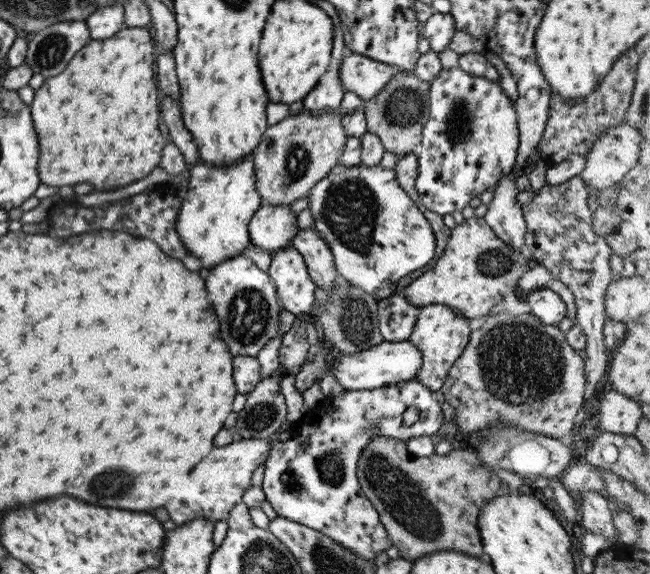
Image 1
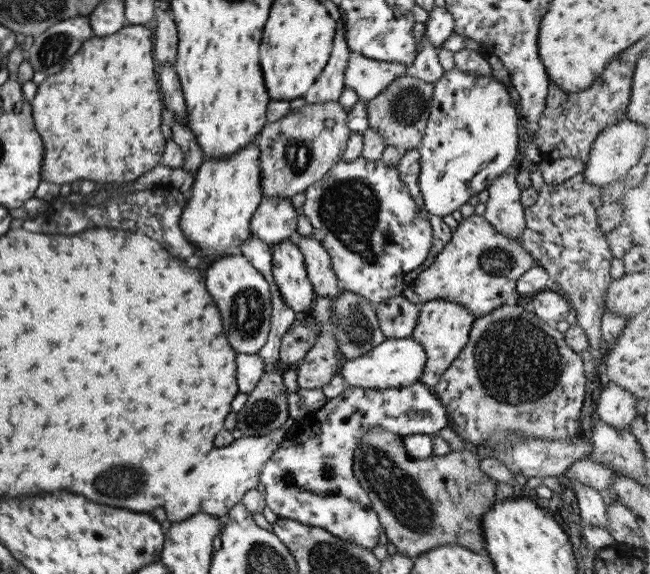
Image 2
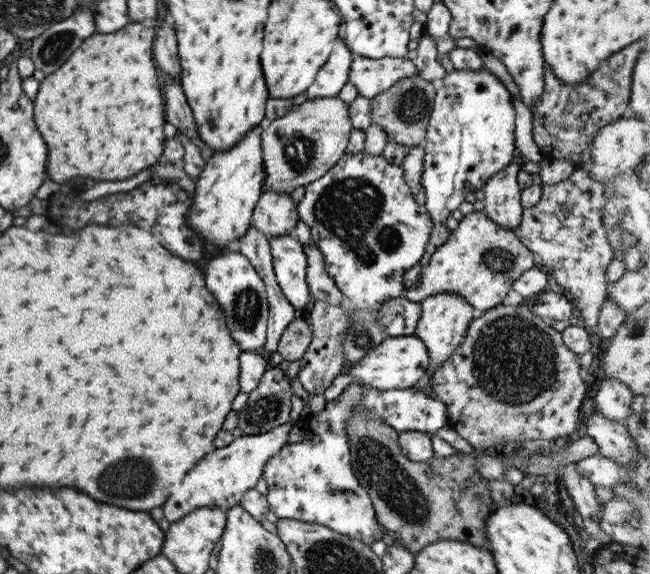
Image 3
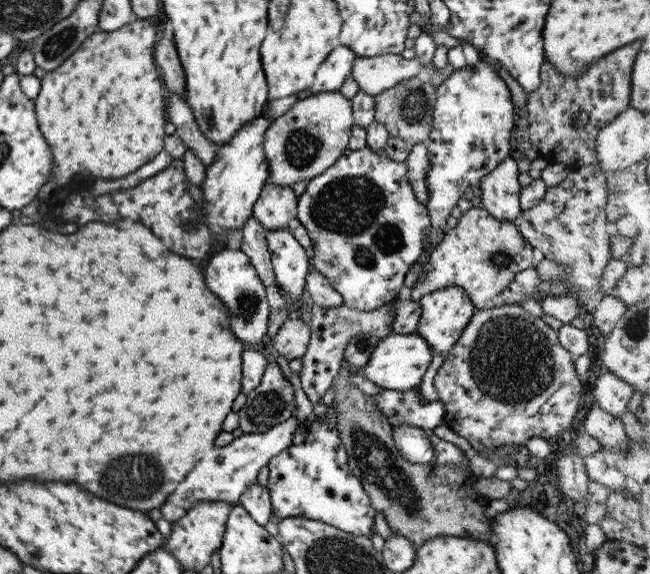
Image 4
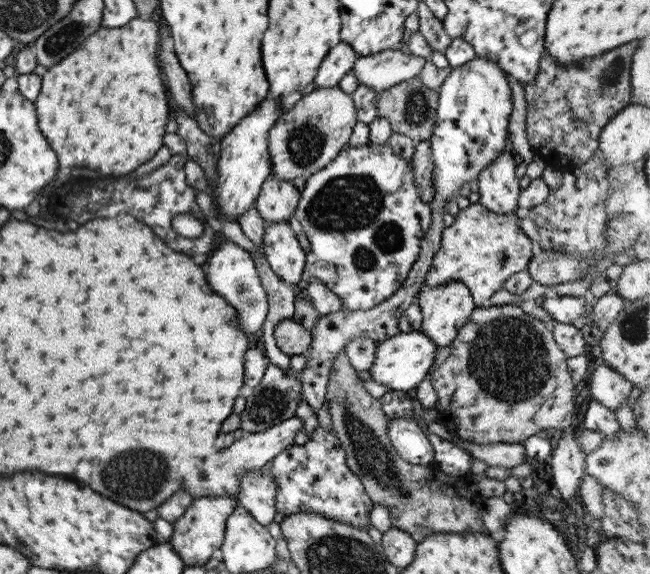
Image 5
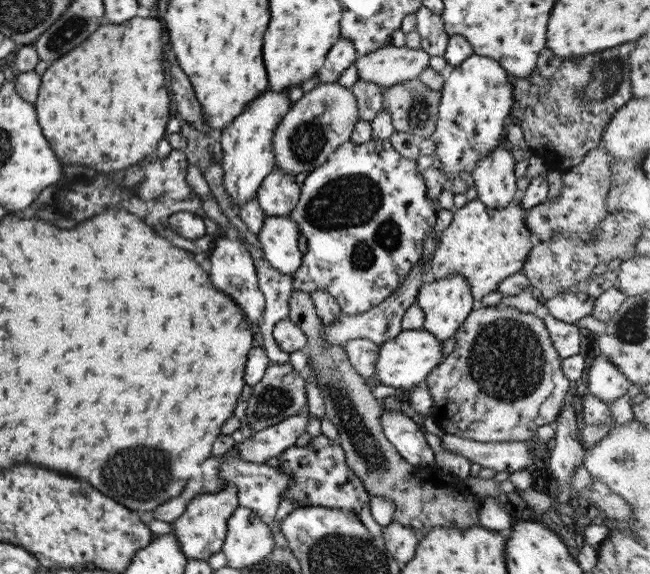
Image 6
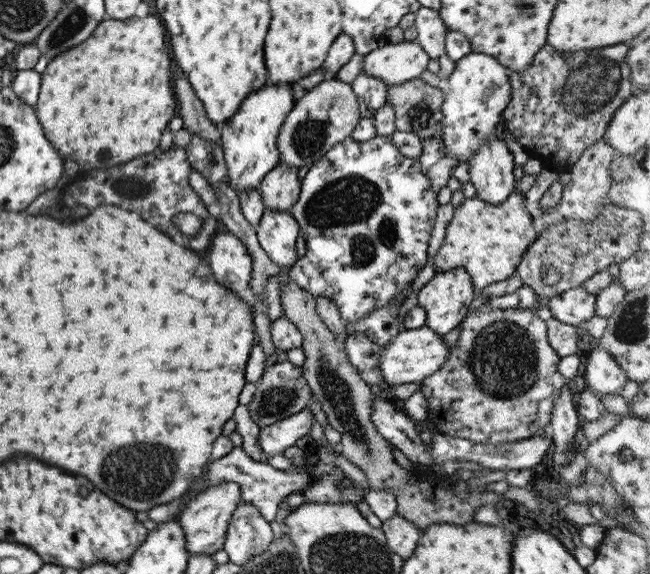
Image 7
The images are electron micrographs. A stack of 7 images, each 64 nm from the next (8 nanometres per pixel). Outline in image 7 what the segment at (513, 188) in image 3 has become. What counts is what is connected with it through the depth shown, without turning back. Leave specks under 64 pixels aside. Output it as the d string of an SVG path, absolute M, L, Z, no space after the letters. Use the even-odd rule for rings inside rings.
M495 134L487 136L487 142L483 144L476 152L468 159L467 172L469 181L475 188L475 196L487 204L499 204L503 202L511 194L514 188L514 180L512 168L514 167L512 154L506 148L503 140L499 140Z

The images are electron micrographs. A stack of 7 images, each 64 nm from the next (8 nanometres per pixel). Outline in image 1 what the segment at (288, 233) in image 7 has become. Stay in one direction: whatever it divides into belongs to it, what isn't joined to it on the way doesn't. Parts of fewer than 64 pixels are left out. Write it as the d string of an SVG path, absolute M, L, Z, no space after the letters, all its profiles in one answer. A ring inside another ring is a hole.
M293 246L275 252L266 273L273 280L282 308L291 312L296 319L313 314L313 288L316 286L308 275L302 256Z

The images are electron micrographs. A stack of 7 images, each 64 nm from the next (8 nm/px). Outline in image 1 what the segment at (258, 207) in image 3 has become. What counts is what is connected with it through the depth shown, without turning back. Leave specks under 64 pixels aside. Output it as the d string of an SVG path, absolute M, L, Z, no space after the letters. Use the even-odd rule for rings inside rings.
M287 204L260 206L247 228L250 244L265 250L270 256L287 248L298 230L296 218Z

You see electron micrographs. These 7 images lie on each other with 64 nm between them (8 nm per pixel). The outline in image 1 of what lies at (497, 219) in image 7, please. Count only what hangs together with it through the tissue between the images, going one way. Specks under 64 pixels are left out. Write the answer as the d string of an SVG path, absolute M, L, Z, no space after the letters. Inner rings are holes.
M472 217L449 231L444 250L434 266L415 275L401 295L417 309L427 304L443 304L467 319L482 317L508 292L516 290L519 274L527 266L525 253L509 248L482 218Z

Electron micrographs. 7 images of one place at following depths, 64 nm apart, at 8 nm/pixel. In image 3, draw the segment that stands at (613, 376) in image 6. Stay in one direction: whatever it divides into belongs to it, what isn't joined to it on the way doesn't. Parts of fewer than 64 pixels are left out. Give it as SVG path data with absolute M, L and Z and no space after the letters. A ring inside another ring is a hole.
M605 378L599 382L594 401L596 410L607 420L624 422L631 414L633 394L625 384L615 379Z

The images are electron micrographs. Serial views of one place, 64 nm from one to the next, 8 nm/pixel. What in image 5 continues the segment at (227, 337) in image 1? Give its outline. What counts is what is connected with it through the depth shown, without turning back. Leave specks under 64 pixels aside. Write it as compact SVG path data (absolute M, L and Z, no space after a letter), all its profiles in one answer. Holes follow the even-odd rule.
M224 241L218 248L210 251L205 270L207 270L205 278L207 278L207 284L211 286L211 290L215 294L223 296L223 300L227 300L227 304L233 306L237 322L239 322L239 330L245 336L257 336L257 332L261 330L261 324L265 320L265 314L267 314L267 298L249 252L239 248L231 241Z

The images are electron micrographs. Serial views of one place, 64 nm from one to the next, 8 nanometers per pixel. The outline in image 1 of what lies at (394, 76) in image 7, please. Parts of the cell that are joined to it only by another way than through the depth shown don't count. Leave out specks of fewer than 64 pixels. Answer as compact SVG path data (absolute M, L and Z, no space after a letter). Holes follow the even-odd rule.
M347 52L339 63L339 83L344 92L355 94L362 102L378 94L398 72L395 66Z

